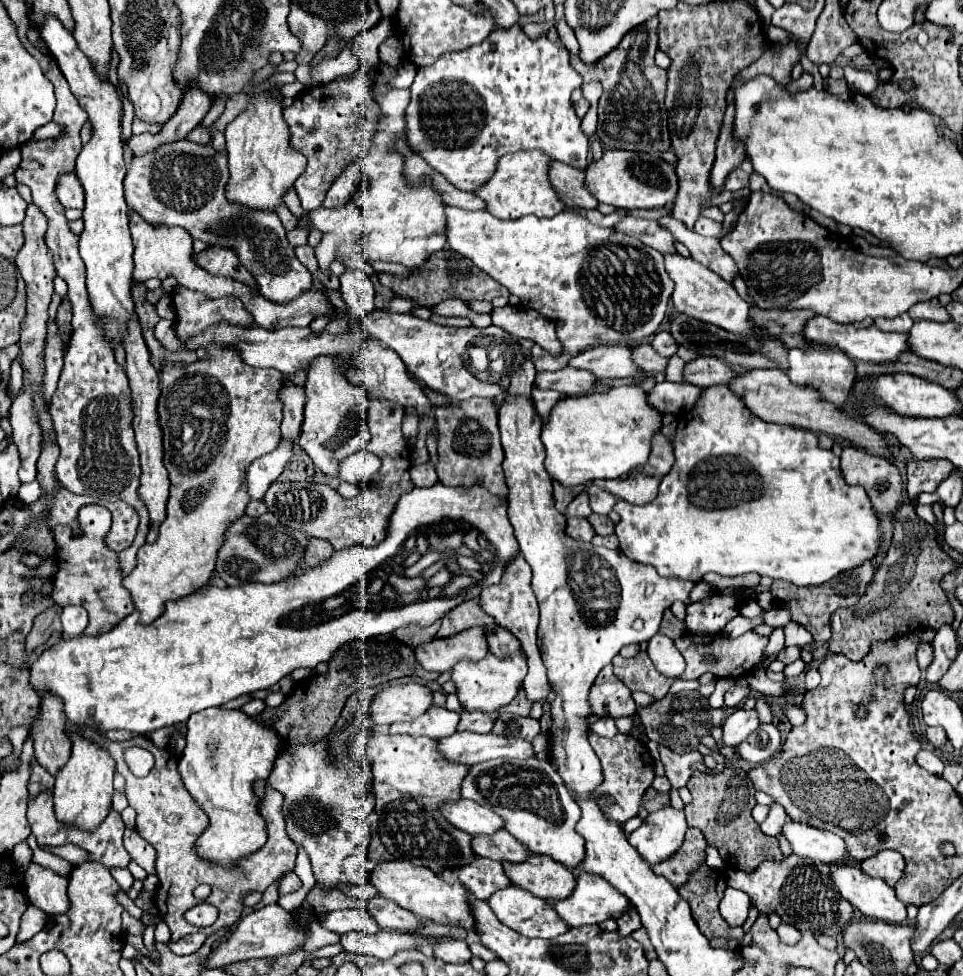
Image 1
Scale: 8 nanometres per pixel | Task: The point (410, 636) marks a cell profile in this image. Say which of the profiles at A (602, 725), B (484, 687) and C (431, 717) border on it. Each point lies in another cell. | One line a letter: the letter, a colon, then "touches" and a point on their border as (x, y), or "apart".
A: apart
B: apart
C: apart

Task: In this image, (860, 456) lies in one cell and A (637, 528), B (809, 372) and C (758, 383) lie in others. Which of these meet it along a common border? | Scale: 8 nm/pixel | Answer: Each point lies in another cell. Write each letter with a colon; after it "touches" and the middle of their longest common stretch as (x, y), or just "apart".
A: touches (858, 485)
B: apart
C: touches (866, 449)

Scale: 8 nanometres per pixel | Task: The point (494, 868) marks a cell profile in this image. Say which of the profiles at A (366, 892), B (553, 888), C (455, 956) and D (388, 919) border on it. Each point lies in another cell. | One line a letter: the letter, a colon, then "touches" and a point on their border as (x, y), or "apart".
A: apart
B: touches (505, 873)
C: apart
D: apart

